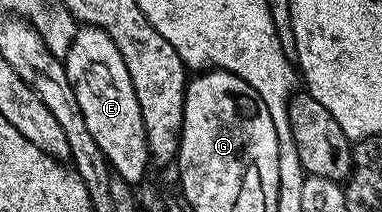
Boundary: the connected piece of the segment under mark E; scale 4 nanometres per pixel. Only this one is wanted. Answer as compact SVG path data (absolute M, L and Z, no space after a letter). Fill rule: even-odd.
M80 27L67 51L65 65L81 116L112 173L133 186L144 183L149 157L141 106L129 70L125 70L125 58L121 58L121 50L117 50L113 38L100 28Z

